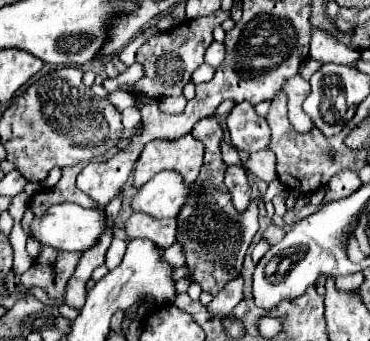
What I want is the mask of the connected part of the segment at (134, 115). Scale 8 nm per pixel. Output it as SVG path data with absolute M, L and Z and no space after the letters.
M128 107L121 112L122 124L126 129L134 128L140 121L141 115L135 107Z

